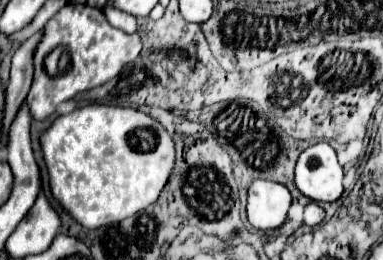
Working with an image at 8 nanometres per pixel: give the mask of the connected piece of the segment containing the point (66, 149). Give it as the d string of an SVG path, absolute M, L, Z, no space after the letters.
M94 103L74 109L72 113L58 117L40 135L40 147L54 199L86 229L118 223L152 205L174 169L174 141L166 129L150 115L130 107Z

